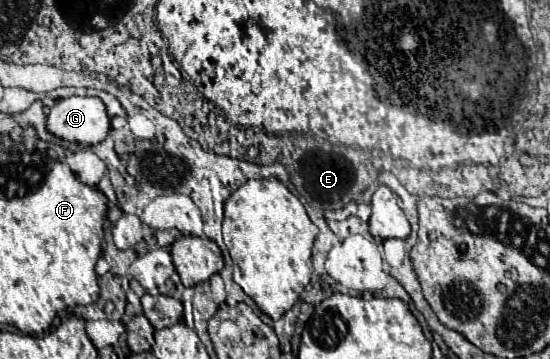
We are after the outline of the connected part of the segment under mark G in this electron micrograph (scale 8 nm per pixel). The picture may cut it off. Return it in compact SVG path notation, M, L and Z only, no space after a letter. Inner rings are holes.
M70 96L48 112L48 130L58 138L94 146L110 132L110 116L98 96Z

